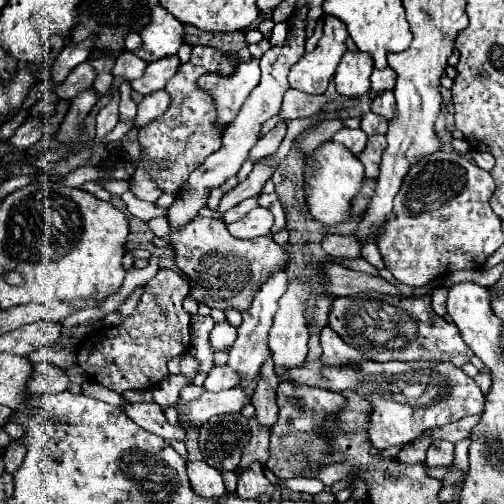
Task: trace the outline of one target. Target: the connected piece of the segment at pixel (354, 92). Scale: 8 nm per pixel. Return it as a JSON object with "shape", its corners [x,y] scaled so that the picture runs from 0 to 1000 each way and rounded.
{"shape":[[[687,103],[667,135],[667,183],[687,194],[714,194],[734,183],[742,127],[722,103]]]}

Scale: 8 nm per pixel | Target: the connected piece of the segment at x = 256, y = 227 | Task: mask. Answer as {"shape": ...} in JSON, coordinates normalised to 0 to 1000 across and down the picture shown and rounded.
{"shape":[[[504,413],[492,421],[480,437],[452,444],[452,460],[464,472],[512,472],[512,468],[532,468],[544,444],[544,429],[532,413]]]}

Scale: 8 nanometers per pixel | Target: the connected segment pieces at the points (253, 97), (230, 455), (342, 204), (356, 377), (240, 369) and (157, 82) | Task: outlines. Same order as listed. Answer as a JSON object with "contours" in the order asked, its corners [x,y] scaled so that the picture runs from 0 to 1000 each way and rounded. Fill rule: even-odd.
{"contours":[[[[595,16],[575,40],[571,40],[571,75],[552,87],[540,91],[520,115],[516,115],[516,135],[520,135],[520,155],[512,163],[512,171],[496,183],[496,190],[488,194],[488,202],[480,206],[472,230],[464,234],[464,242],[456,242],[456,250],[444,258],[444,274],[440,274],[440,294],[433,302],[425,302],[421,310],[413,310],[405,317],[405,325],[397,333],[389,333],[373,361],[369,361],[369,385],[349,389],[345,405],[333,413],[333,440],[341,452],[365,452],[369,444],[377,444],[377,437],[385,437],[393,429],[393,417],[401,417],[409,409],[409,397],[417,393],[417,381],[425,373],[437,373],[452,353],[468,349],[476,329],[488,321],[488,310],[496,302],[496,294],[516,278],[516,258],[520,246],[536,234],[544,234],[556,214],[560,214],[560,198],[563,198],[563,183],[571,179],[571,143],[575,135],[603,111],[603,91],[607,91],[607,16]]],[[[476,817],[425,825],[397,845],[397,897],[405,905],[405,917],[421,929],[433,929],[437,937],[472,929],[480,889],[492,873],[492,829],[484,829]]],[[[643,282],[623,302],[615,302],[615,310],[607,310],[603,325],[615,329],[603,341],[603,361],[615,373],[611,409],[615,409],[619,429],[627,437],[635,437],[643,448],[663,448],[671,440],[690,437],[694,433],[694,401],[706,389],[706,381],[714,377],[718,357],[722,357],[718,321],[694,298],[687,298],[679,286]]],[[[635,710],[607,714],[587,734],[571,734],[571,758],[635,766],[643,774],[698,774],[738,802],[734,873],[742,889],[766,893],[782,881],[810,881],[841,853],[905,837],[960,813],[960,782],[944,758],[893,718],[738,718],[718,714],[683,726],[643,726]]],[[[548,540],[544,548],[536,548],[528,556],[528,563],[520,563],[516,579],[508,583],[504,591],[504,603],[480,619],[484,627],[484,639],[476,643],[472,651],[472,671],[452,702],[452,726],[476,746],[476,762],[472,770],[488,770],[508,746],[512,746],[512,734],[520,726],[520,718],[536,706],[536,690],[532,690],[532,655],[540,647],[540,631],[548,623],[548,611],[552,611],[552,595],[556,587],[567,579],[567,567],[571,567],[571,552],[567,552],[567,540]]],[[[329,111],[321,119],[298,123],[290,131],[290,143],[274,159],[262,159],[258,171],[278,187],[298,187],[306,179],[321,179],[329,171],[329,163],[349,147],[353,131],[357,131],[353,111]]]]}

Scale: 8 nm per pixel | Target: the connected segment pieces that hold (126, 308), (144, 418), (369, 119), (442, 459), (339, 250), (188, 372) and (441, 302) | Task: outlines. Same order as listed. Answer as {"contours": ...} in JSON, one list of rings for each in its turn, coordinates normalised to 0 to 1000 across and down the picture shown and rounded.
{"contours":[[[[270,571],[270,579],[266,579],[266,583],[258,583],[258,587],[246,595],[246,601],[242,601],[232,615],[240,629],[250,631],[266,619],[280,585],[282,571]]],[[[246,798],[242,810],[278,849],[321,865],[329,877],[369,869],[369,853],[337,845],[310,798]]],[[[730,222],[730,226],[722,226],[718,230],[718,250],[714,250],[730,270],[738,270],[738,266],[766,266],[766,258],[770,258],[770,238],[766,234],[758,234],[758,230],[750,230],[750,226],[742,226],[742,222]]],[[[861,873],[845,897],[849,925],[893,925],[901,917],[901,881],[889,873]]],[[[647,468],[639,496],[671,512],[714,512],[714,480],[706,468]]],[[[371,700],[357,718],[357,738],[379,758],[393,740],[395,720]]],[[[865,567],[857,575],[857,607],[861,607],[861,619],[869,627],[881,627],[885,623],[885,591],[889,591],[885,567]]]]}

